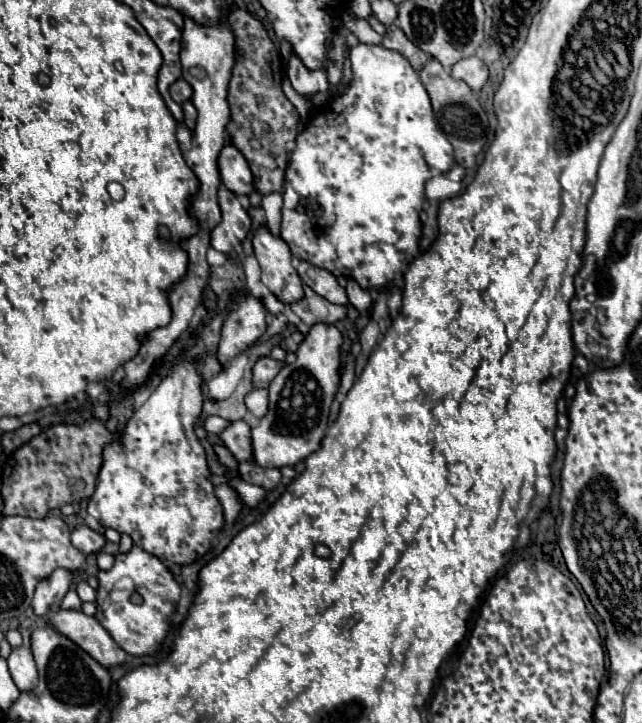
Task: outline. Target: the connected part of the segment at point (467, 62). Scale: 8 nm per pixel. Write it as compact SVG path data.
M471 55L471 57L455 63L451 69L451 75L455 79L463 79L473 91L479 91L485 85L485 81L489 79L489 69L477 55Z

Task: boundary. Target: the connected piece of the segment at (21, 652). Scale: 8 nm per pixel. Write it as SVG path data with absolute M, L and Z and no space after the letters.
M25 645L13 647L11 655L7 657L7 663L9 663L11 677L13 677L15 685L19 687L19 691L29 691L35 687L37 667L35 667L35 659L33 659L29 647L25 647Z

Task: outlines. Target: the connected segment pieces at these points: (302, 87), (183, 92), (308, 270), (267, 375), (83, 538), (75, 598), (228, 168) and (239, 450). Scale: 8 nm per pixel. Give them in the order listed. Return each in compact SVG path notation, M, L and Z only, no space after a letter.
M291 55L287 75L289 75L291 85L295 87L295 91L299 91L303 97L313 95L317 91L327 91L329 89L327 69L321 67L317 71L311 71L309 67L303 67L303 61L297 55Z
M177 79L171 87L169 87L169 91L171 91L171 97L173 97L173 101L175 103L185 103L187 99L191 99L191 95L193 95L193 89L191 89L191 85L185 81L185 79Z
M301 261L297 273L315 293L325 297L327 301L337 303L337 305L347 305L345 289L337 283L337 279L335 279L335 275L331 275L331 271L323 271L321 267Z
M261 357L257 359L253 367L253 387L267 387L271 379L283 369L285 361L277 361L271 357Z
M77 525L73 531L71 531L71 543L81 551L81 553L97 553L103 549L105 545L105 537L97 531L93 531L91 527L87 525Z
M73 587L67 591L65 599L61 601L61 607L63 607L63 609L81 609L81 599L79 599L79 595L75 593Z
M225 145L219 153L219 173L227 189L235 195L249 195L253 191L253 175L243 159L243 153L235 145Z
M231 421L219 439L237 457L237 461L251 459L251 427L245 421Z

